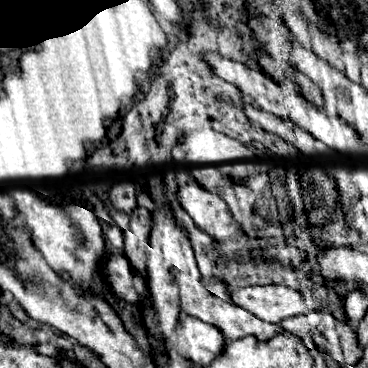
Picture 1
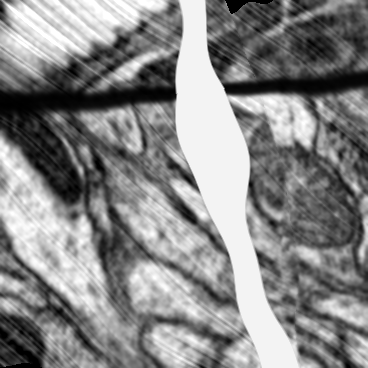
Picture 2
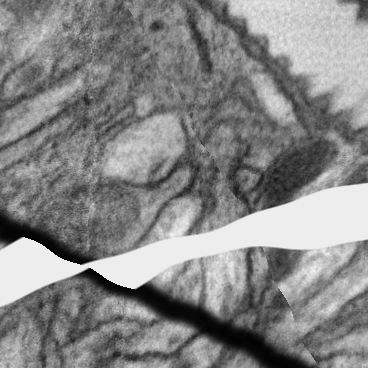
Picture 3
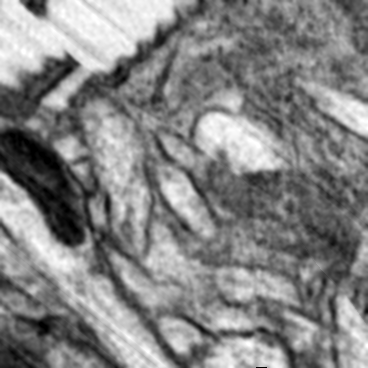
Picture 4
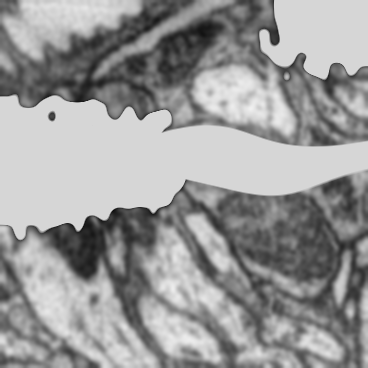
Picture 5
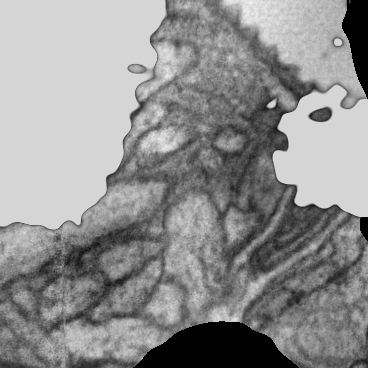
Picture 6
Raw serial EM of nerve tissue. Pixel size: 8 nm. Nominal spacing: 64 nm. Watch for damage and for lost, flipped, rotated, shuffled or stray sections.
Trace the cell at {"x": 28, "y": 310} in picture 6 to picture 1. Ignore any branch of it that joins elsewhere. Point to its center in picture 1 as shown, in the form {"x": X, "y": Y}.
{"x": 354, "y": 307}

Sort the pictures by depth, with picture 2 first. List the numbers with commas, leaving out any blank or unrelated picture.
2, 5, 4, 3, 1, 6

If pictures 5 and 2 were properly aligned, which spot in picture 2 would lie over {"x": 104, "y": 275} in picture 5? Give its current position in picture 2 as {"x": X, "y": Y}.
{"x": 86, "y": 221}

